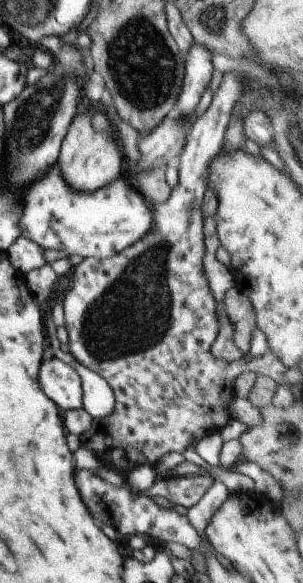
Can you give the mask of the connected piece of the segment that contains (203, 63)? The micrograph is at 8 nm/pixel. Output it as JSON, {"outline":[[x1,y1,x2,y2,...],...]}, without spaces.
{"outline":[[193,43,186,53,185,79,172,113,185,115,185,119,191,117,193,109,197,107,199,99,212,80,214,72,212,58,213,53,207,47]]}

